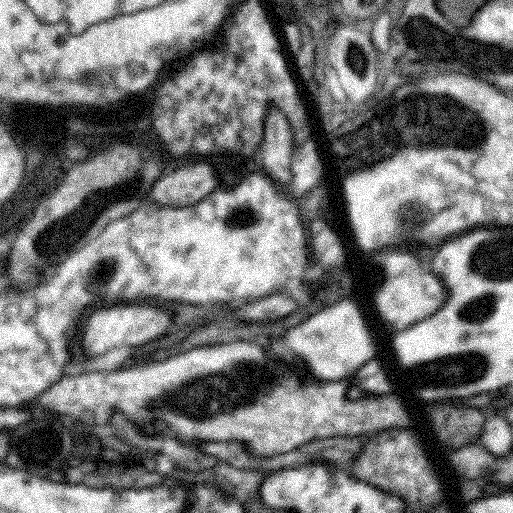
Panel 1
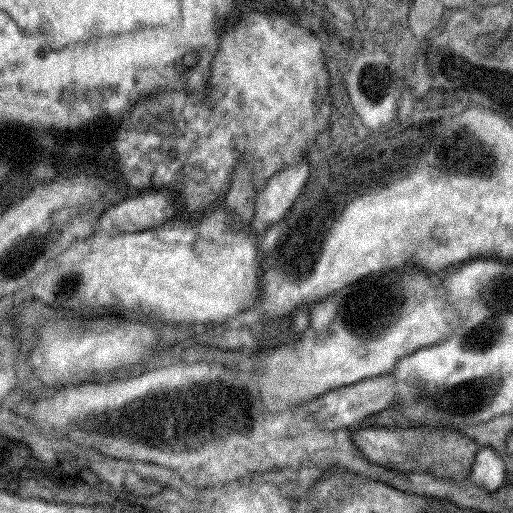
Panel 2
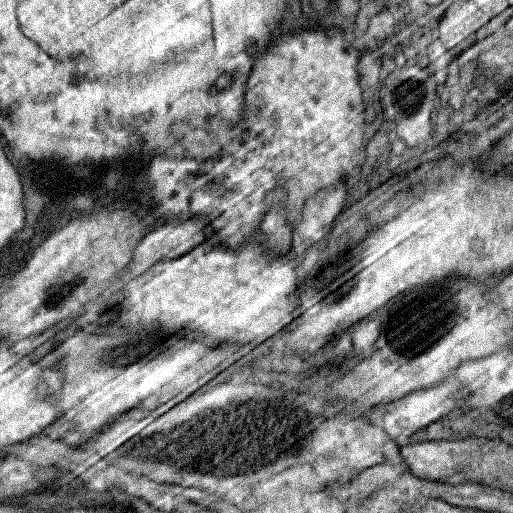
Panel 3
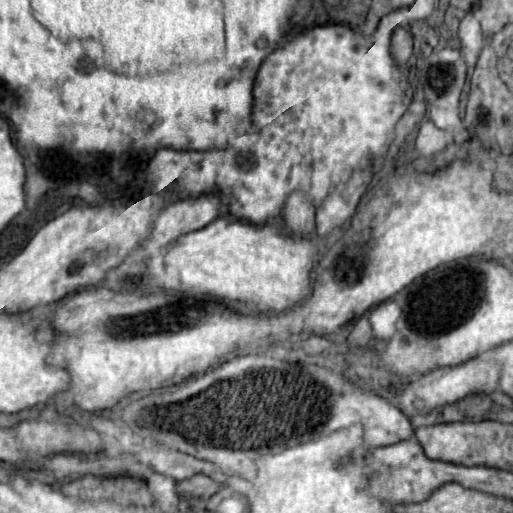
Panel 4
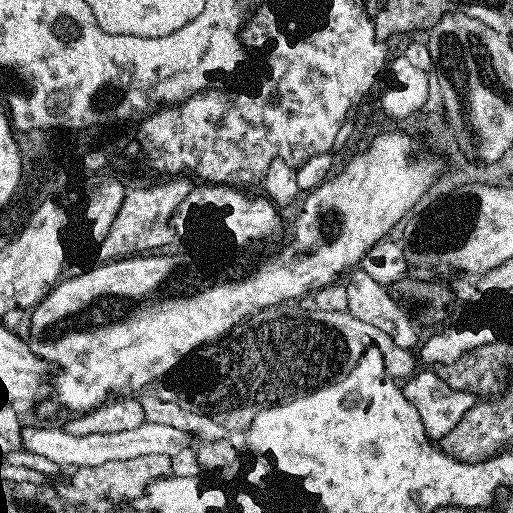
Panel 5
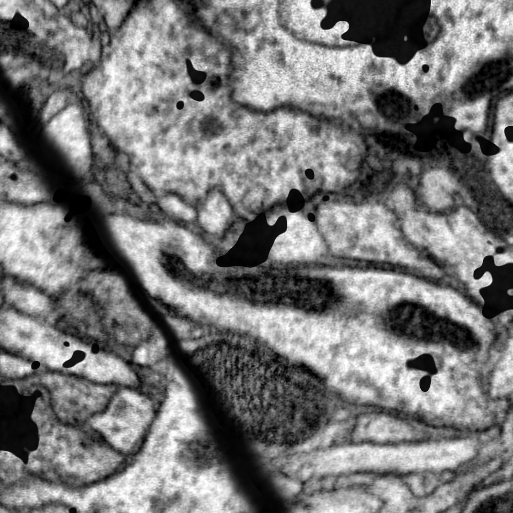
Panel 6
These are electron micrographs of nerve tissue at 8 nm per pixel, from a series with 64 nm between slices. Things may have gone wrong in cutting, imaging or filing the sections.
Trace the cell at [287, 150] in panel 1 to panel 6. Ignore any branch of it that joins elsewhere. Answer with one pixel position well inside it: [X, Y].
[215, 217]

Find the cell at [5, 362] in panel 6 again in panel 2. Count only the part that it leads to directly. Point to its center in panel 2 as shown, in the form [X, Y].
[493, 434]

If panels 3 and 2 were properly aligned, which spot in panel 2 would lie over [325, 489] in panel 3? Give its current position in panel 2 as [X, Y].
[275, 471]

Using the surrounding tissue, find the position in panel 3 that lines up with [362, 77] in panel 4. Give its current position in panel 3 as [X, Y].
[332, 99]

